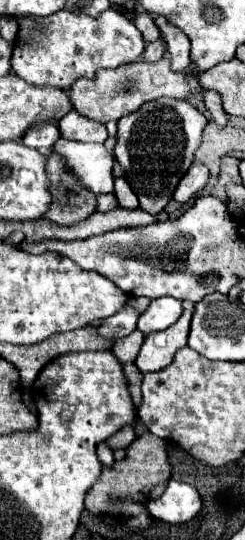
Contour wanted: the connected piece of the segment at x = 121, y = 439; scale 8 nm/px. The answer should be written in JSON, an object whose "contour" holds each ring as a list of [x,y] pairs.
{"contour":[[[126,425],[122,431],[118,431],[116,435],[112,435],[106,445],[116,451],[116,449],[126,449],[130,443],[134,441],[134,431],[132,431],[132,425]]]}

